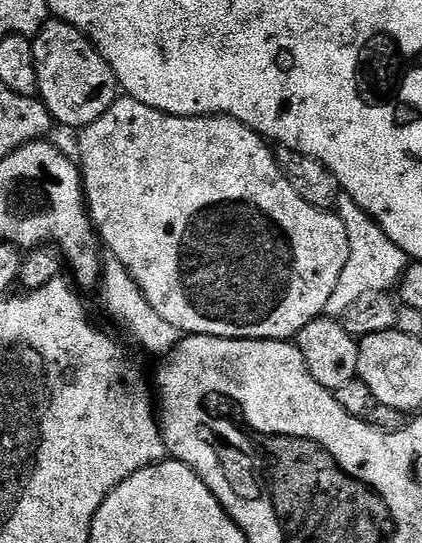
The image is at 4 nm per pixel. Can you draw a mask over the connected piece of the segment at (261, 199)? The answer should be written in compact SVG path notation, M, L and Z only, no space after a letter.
M119 96L100 118L82 127L78 134L77 165L81 171L83 193L95 233L99 235L100 243L106 249L107 246L111 249L110 257L121 263L129 276L133 276L145 300L149 300L153 312L157 312L165 324L173 324L173 328L187 336L208 334L218 338L291 340L298 336L305 324L314 318L324 317L329 296L333 296L337 280L341 280L341 272L345 272L345 264L349 260L349 232L345 232L345 224L341 224L338 213L313 208L313 204L305 204L305 200L293 192L293 184L289 184L281 172L272 147L254 130L241 125L235 118L173 116L157 108L149 108L149 104L141 104L141 100L136 98Z

